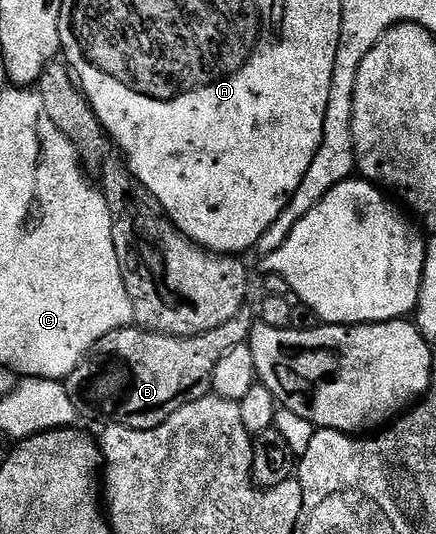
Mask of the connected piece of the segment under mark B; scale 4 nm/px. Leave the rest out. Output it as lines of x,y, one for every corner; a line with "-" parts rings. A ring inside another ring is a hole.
240,314
225,322
225,326
217,326
217,330
209,330
202,336
166,336
160,332
148,332
146,328
138,326
118,328
105,334
105,338
101,338
84,356
65,381
69,402
73,402
76,417
103,420
104,425
120,424
137,430
156,428
177,410
181,410
181,406
197,402
212,391
213,370
217,370
217,362
221,362
221,358
225,358
233,346
241,346
250,341
252,323
252,317

